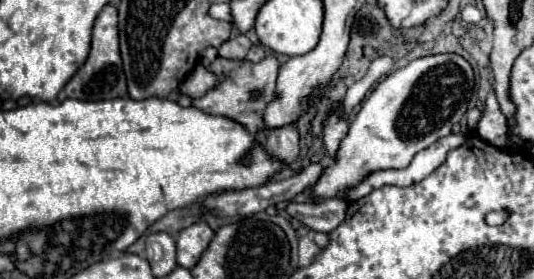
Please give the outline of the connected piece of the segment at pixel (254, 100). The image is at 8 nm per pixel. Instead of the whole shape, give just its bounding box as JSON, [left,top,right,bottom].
[193,56,279,138]

